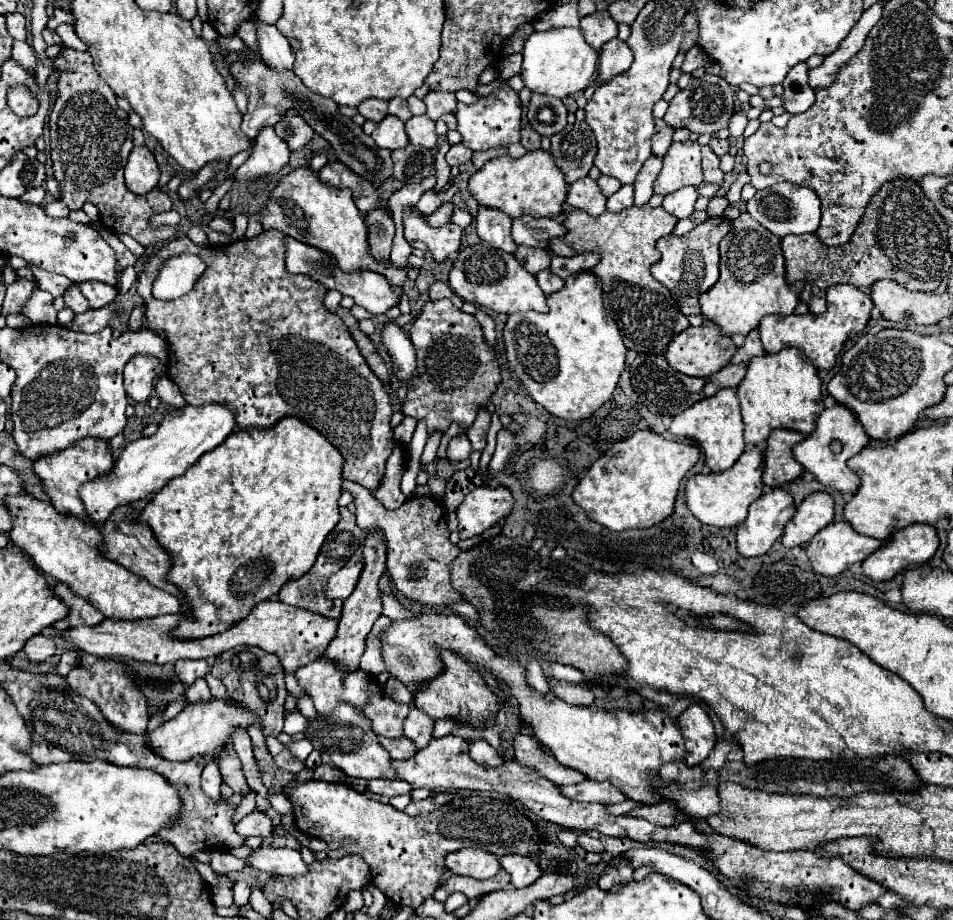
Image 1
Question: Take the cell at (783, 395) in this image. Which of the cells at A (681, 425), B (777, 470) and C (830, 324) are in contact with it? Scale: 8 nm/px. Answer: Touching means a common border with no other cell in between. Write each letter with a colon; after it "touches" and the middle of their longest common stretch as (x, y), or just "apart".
A: touches (741, 416)
B: touches (784, 428)
C: touches (801, 350)

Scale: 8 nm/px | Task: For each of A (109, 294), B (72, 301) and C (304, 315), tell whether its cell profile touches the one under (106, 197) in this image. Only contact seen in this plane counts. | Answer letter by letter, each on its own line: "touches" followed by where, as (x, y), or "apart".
A: apart
B: apart
C: touches (169, 239)

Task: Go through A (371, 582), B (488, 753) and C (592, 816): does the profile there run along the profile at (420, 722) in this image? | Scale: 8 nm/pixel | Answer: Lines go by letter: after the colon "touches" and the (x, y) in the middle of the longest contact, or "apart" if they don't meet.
A: apart
B: apart
C: touches (427, 745)

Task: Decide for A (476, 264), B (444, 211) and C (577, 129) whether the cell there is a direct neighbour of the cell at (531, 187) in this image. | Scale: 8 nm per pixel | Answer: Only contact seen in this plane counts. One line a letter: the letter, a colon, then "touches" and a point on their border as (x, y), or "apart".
A: apart
B: apart
C: touches (558, 167)

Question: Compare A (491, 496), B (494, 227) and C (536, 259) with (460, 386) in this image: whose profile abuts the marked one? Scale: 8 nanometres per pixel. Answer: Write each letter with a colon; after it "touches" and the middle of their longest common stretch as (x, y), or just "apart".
A: apart
B: apart
C: apart

